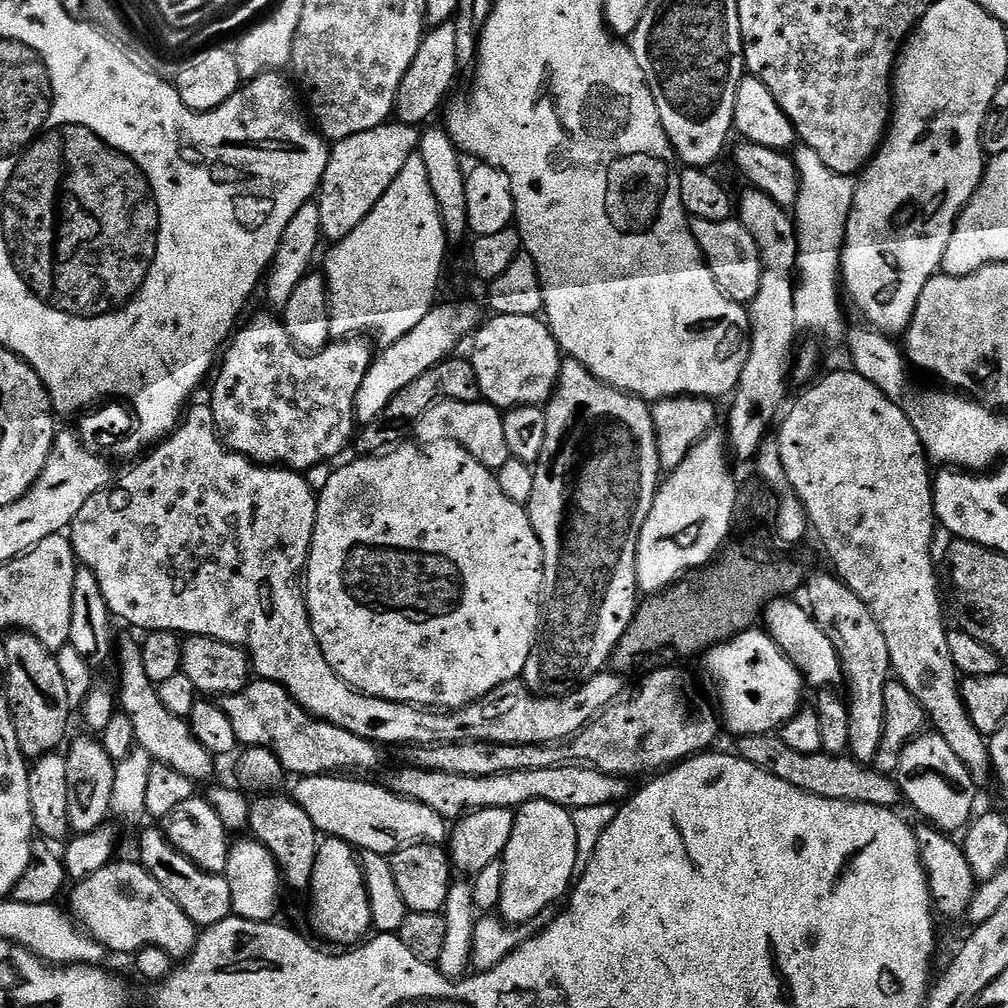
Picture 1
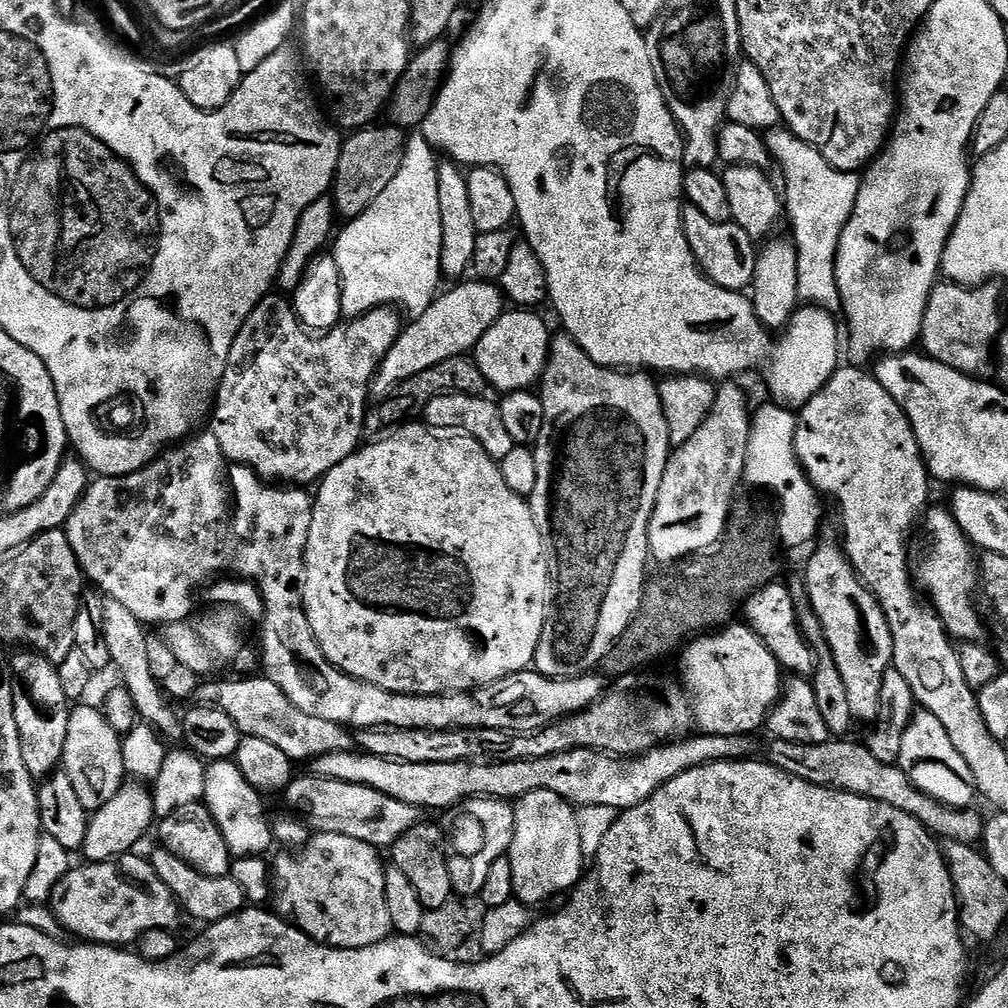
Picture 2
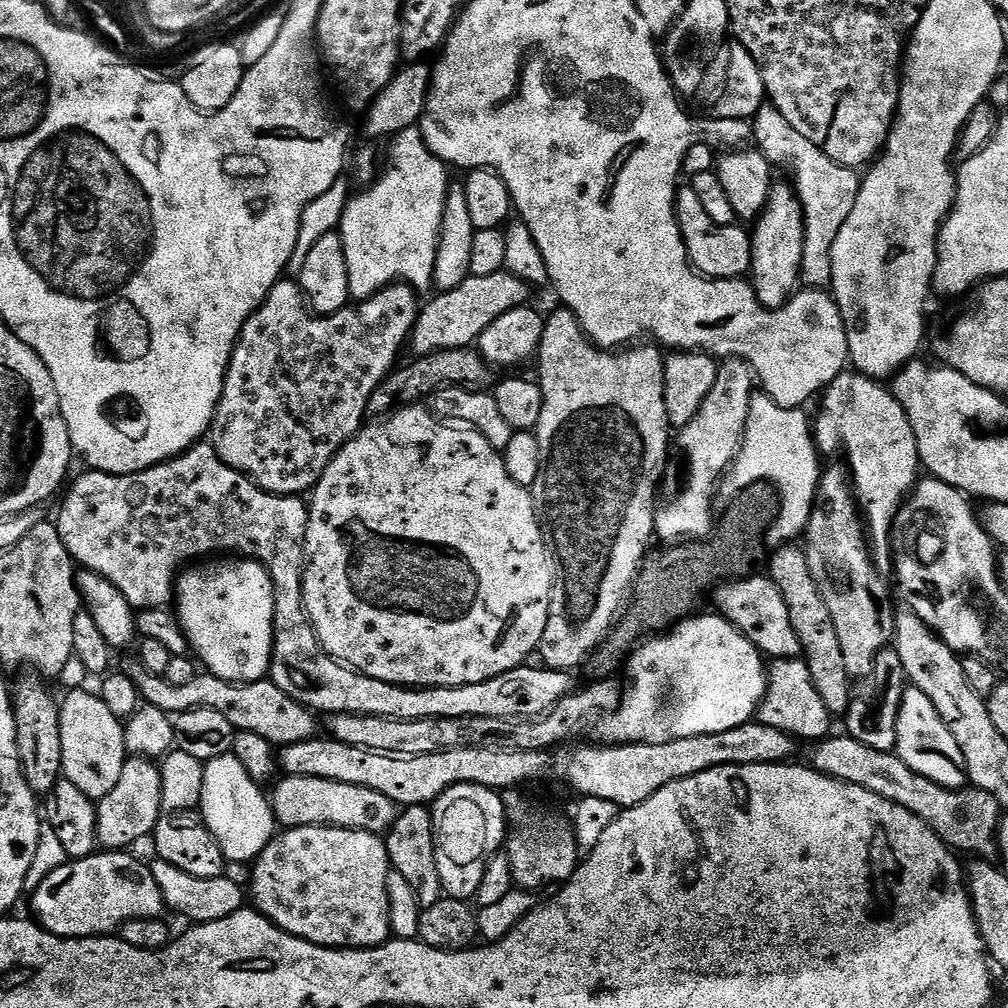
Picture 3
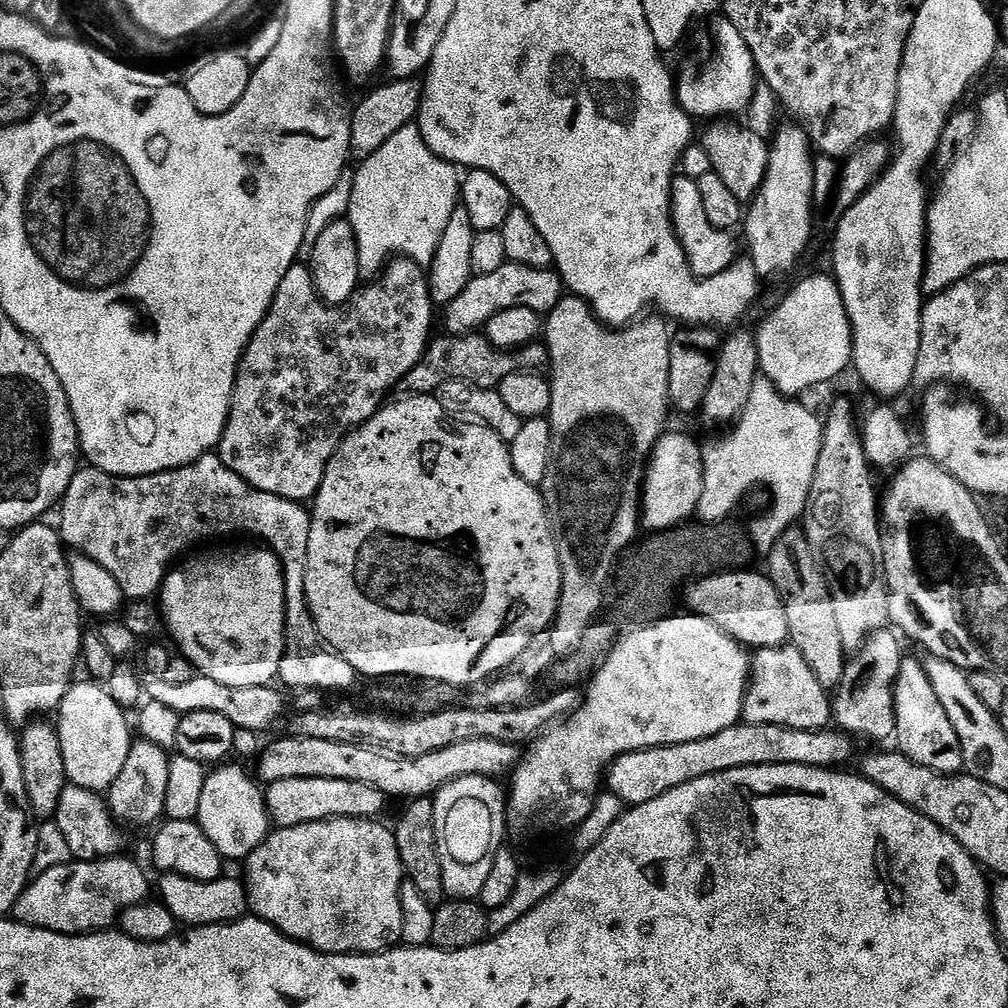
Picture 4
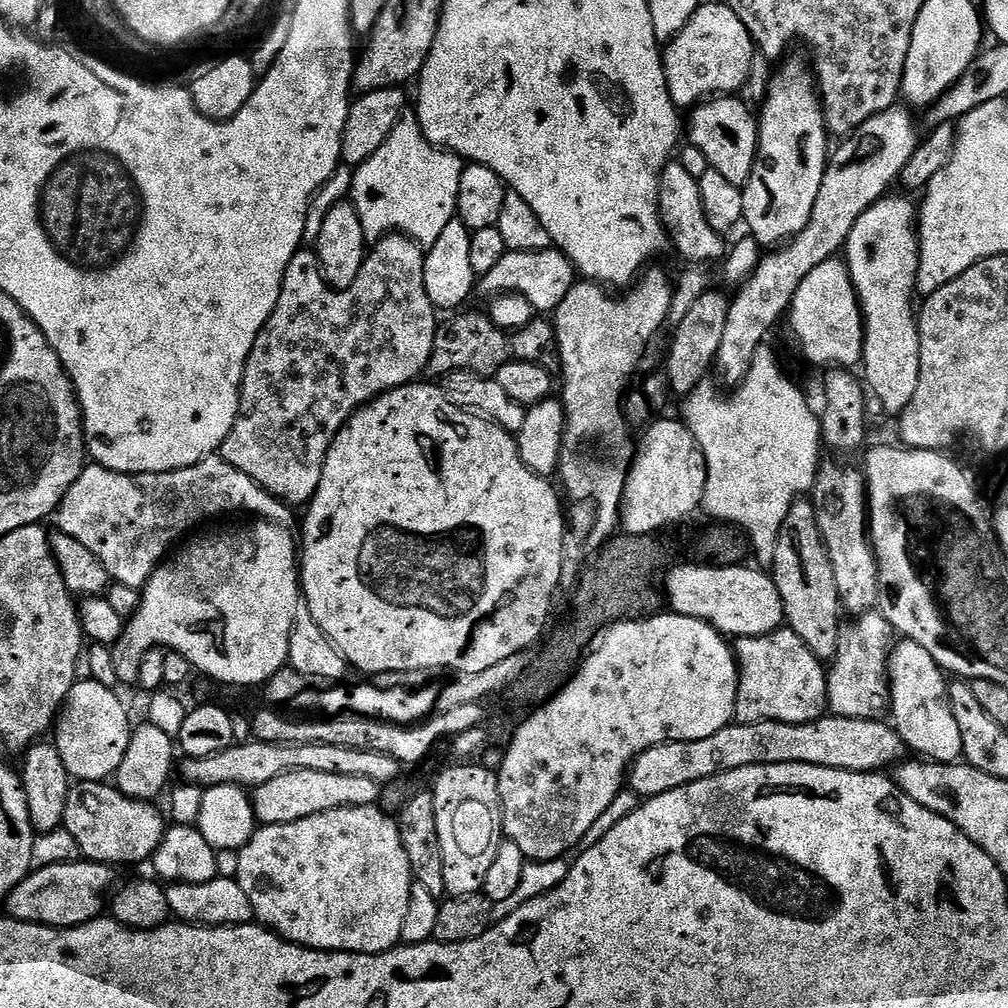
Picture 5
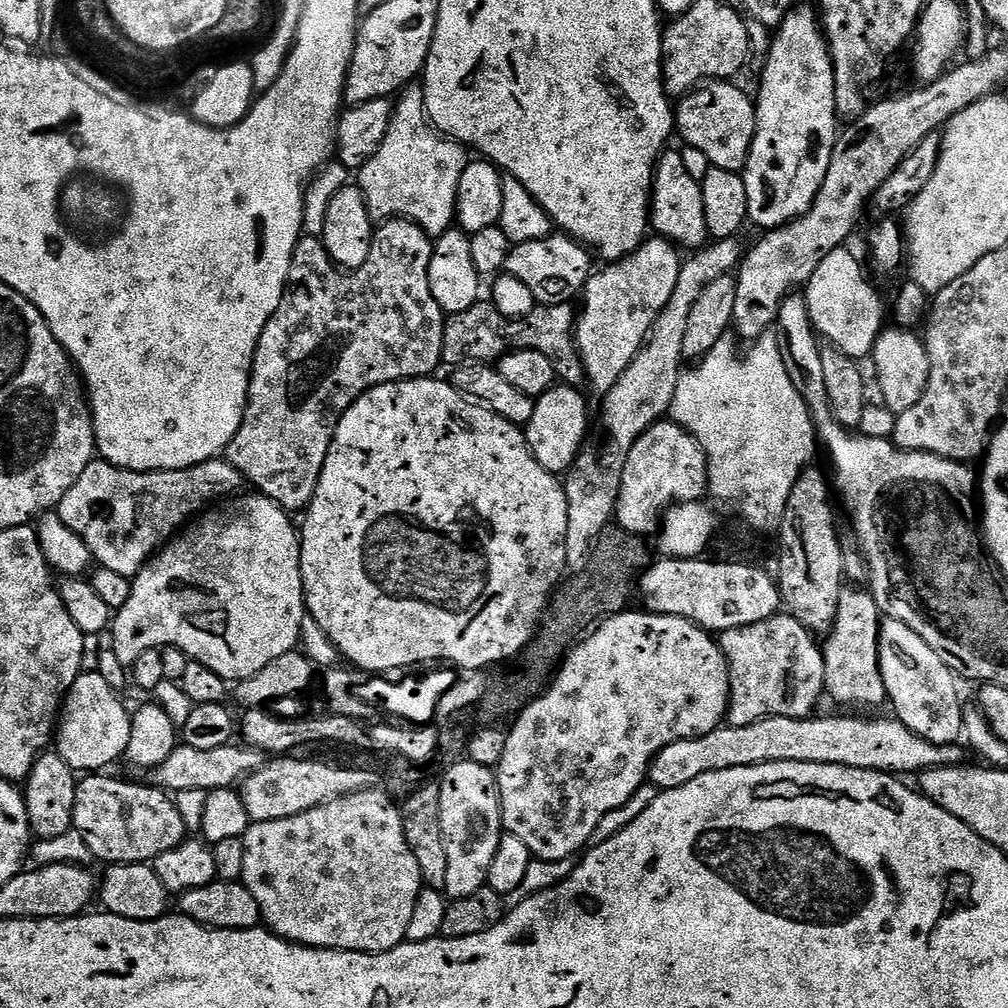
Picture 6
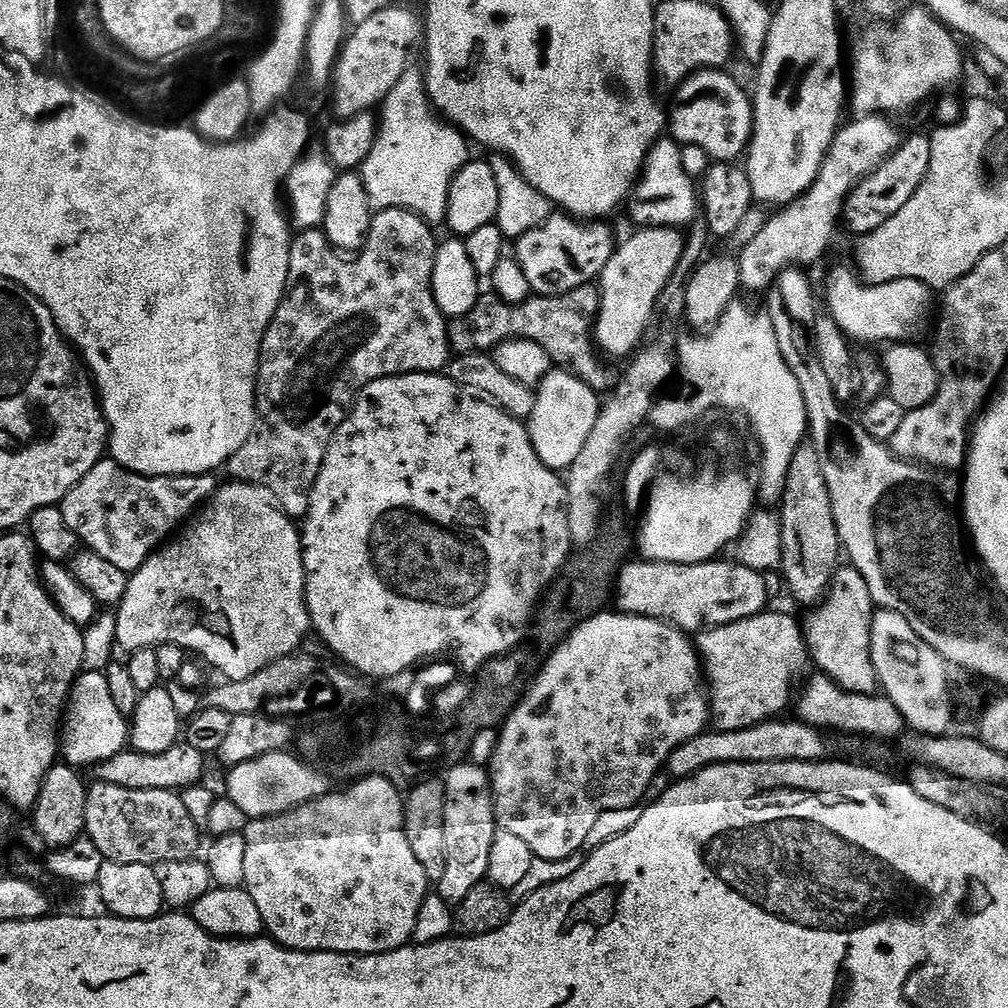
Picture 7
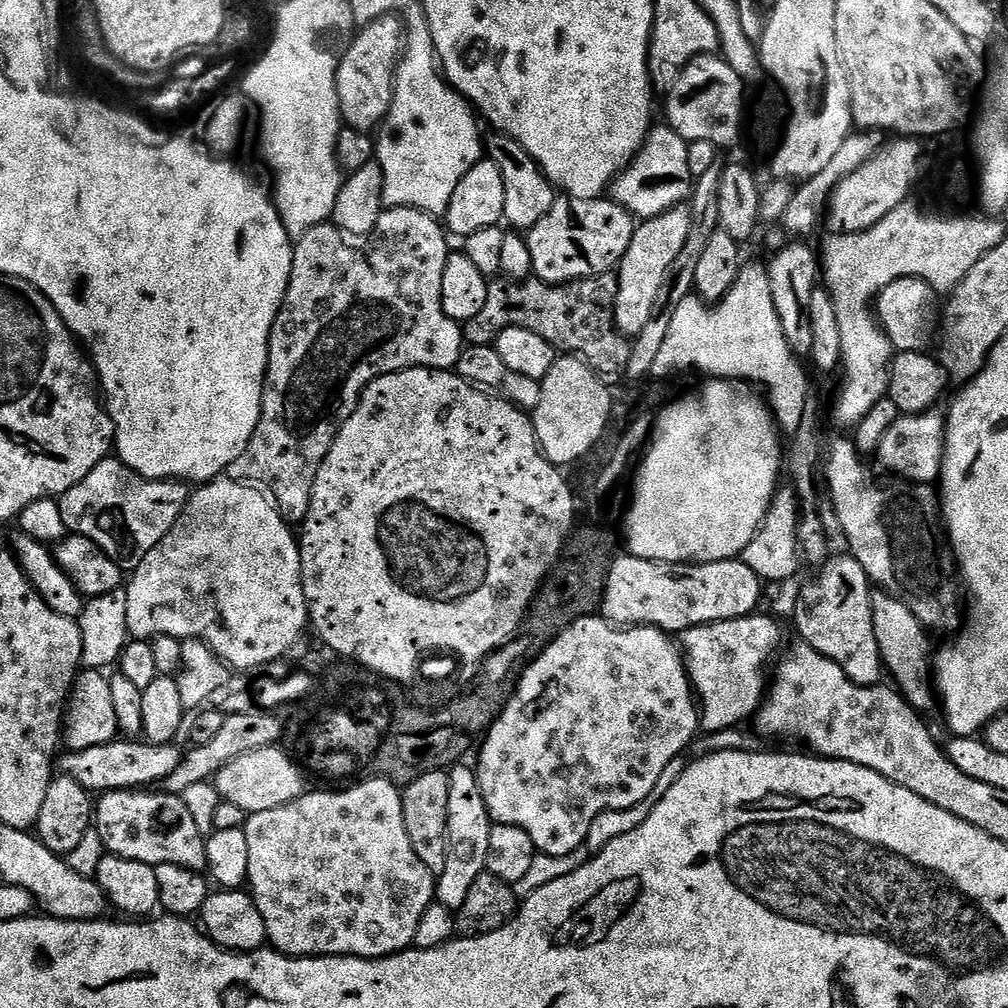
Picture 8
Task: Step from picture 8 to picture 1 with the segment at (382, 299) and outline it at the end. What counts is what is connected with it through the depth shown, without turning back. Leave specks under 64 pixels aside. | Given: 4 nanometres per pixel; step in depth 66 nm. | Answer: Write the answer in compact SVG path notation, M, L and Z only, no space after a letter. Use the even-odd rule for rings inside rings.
M279 315L276 316L256 316L244 329L241 327L235 333L234 339L227 347L222 363L219 365L220 374L216 378L216 385L212 388L212 400L210 407L214 414L216 430L221 440L231 451L242 454L248 460L255 460L261 466L279 466L301 474L307 473L307 468L316 468L319 464L324 464L327 460L332 460L344 447L353 443L358 432L358 421L356 419L356 399L358 398L358 386L362 386L362 378L366 378L366 370L370 370L374 359L374 344L371 339L362 336L351 338L340 338L335 342L330 342L321 352L305 354L296 347L296 343L290 338L290 334L284 328L284 321Z

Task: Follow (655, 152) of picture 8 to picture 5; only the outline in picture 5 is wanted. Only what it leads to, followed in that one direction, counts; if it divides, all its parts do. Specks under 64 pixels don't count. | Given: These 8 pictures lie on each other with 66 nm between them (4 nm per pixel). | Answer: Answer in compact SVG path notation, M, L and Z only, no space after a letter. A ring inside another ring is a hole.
M669 162L660 176L660 219L674 248L676 244L677 250L689 260L689 265L707 266L715 260L725 259L725 237L712 229L710 222L706 222L706 214L702 210L700 181L679 162Z

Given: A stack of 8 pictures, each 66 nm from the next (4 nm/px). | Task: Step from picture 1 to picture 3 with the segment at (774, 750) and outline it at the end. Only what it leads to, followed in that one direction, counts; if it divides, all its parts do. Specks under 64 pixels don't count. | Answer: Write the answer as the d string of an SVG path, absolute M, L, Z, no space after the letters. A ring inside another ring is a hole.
M847 734L833 735L815 745L812 752L811 767L823 776L832 776L854 786L862 786L862 790L870 790L922 818L926 826L930 826L940 835L941 840L957 853L977 852L977 857L992 858L998 852L998 829L1002 819L1000 803L990 794L979 790L957 790L943 788L930 778L922 778L922 774L914 774L902 758L892 752L874 750L862 742L858 742Z

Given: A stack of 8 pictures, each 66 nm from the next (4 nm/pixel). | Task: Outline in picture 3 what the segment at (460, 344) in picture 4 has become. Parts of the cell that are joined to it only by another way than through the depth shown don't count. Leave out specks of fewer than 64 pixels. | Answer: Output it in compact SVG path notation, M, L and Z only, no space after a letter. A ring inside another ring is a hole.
M471 347L456 348L453 352L431 352L428 356L421 356L413 361L409 368L401 367L393 371L392 375L380 385L380 389L372 395L368 403L368 416L373 421L379 422L402 408L419 405L445 386L491 393L498 383L493 365Z

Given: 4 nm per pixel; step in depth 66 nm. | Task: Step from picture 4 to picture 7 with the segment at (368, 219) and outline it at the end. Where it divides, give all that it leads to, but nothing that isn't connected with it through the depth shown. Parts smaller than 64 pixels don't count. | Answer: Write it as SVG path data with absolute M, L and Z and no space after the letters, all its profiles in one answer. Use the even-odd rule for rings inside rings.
M409 70L398 82L389 99L382 105L382 113L378 120L378 131L374 150L362 165L364 188L368 191L368 200L373 209L401 208L422 217L433 226L443 225L448 219L448 195L454 178L464 169L470 159L468 147L470 141L459 128L445 122L432 107L428 98L428 86L423 71Z

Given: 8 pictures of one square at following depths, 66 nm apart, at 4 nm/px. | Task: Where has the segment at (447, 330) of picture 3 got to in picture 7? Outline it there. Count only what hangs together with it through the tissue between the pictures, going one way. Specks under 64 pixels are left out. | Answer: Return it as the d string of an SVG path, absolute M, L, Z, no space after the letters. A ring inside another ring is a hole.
M553 214L540 227L515 241L514 259L518 262L518 266L522 266L522 274L526 276L526 282L530 282L535 295L561 296L562 294L570 294L584 284L592 284L599 277L606 262L610 262L613 252L616 251L618 240L612 237L610 229L596 227L600 226L592 222L581 222L567 214Z

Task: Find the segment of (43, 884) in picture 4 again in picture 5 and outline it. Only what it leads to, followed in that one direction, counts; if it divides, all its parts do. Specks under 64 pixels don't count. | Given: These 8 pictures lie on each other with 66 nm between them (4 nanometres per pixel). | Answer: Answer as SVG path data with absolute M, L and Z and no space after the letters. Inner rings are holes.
M87 859L37 868L29 872L27 878L8 896L7 915L24 924L41 924L47 928L73 928L99 920L105 915L113 891L112 872L109 865Z

